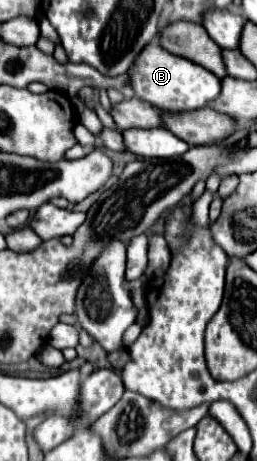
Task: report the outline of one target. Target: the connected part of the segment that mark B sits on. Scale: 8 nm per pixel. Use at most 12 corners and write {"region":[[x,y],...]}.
{"region":[[145,45],[127,71],[135,97],[163,111],[201,109],[211,71]]}

